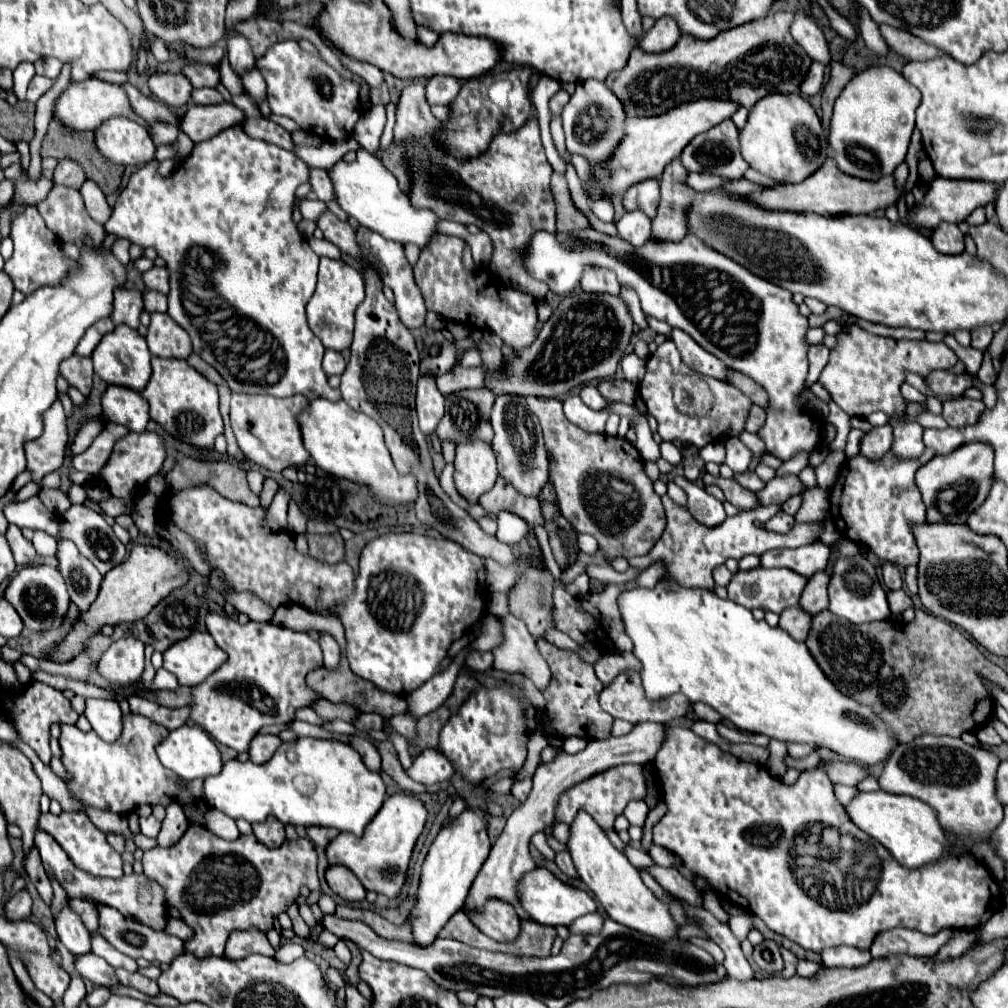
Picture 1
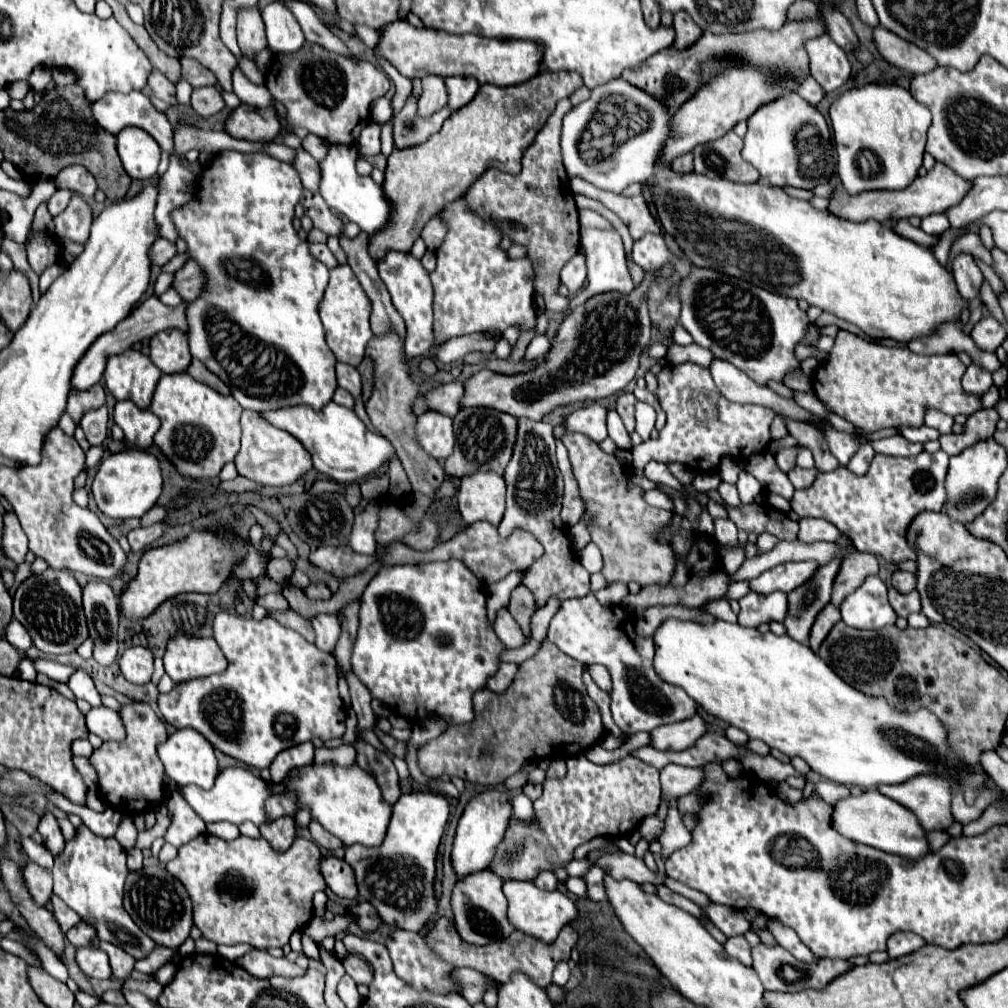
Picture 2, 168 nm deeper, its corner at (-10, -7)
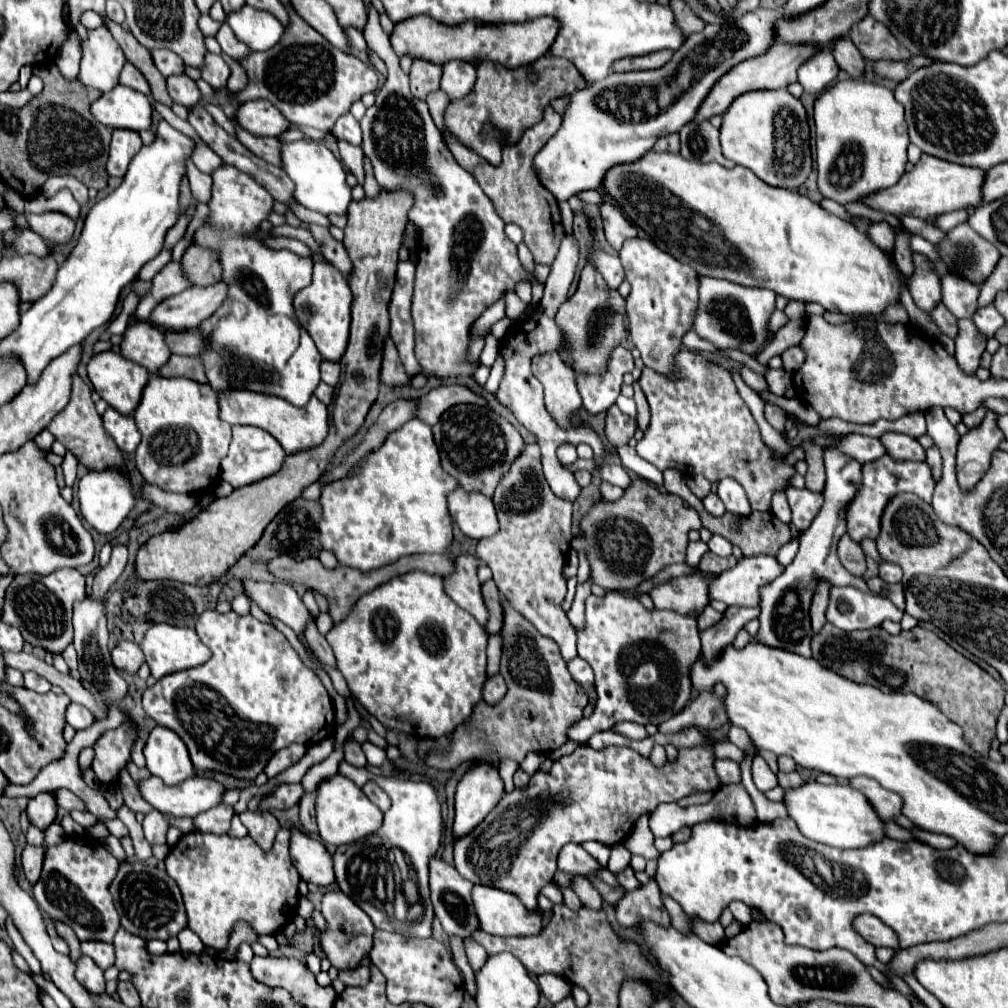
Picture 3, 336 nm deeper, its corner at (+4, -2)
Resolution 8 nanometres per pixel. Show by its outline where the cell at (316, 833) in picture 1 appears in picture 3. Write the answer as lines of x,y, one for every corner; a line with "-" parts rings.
316,790
304,794
300,800
300,824
308,834
318,836
318,830
316,830

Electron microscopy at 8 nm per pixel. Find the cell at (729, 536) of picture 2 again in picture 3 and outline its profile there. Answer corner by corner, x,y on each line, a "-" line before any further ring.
718,534
712,536
712,540
708,542
708,548
710,548
710,552
714,552
718,556
730,556
732,554
732,544

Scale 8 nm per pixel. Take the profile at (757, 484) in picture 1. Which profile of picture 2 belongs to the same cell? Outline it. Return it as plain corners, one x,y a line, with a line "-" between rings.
766,491
766,493
766,501
771,507
774,507
774,509
778,509
782,512
788,512
791,509
790,503
782,496
774,494
770,491

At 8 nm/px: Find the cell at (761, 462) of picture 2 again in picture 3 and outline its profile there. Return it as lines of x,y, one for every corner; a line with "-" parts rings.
780,492
774,494
774,498
772,498
772,514
784,524
792,522
792,514
790,514
790,506
788,506
786,494
780,494

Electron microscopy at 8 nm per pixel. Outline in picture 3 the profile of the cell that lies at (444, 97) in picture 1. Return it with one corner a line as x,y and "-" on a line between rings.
450,60
444,64
444,74
440,88
452,98
464,98
476,82
476,64
472,62
460,62
460,60

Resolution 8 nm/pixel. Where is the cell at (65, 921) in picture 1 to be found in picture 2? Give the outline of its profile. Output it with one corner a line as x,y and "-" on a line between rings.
78,947
76,963
88,977
108,979
112,975
110,965
108,965
108,955
100,947

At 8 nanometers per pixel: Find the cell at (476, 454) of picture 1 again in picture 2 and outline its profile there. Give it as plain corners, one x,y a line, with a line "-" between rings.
474,471
474,475
462,477
456,497
462,519
468,525
482,519
498,525
504,515
504,495
506,481
494,471

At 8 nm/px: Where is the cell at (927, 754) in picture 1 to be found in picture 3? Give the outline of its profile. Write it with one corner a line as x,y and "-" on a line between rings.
856,776
856,778
850,780
850,786
866,796
866,800
870,802
870,806
876,810
878,818
892,820
894,816
900,814
902,800
896,794
892,794
890,790
882,788
876,780
864,778
864,776
860,776
860,778

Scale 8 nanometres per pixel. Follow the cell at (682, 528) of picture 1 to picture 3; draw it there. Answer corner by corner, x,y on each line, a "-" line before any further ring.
706,606
706,610
702,612
702,616
698,620
698,630
708,630
710,626
714,626
720,620
722,620
722,614
716,612
712,606

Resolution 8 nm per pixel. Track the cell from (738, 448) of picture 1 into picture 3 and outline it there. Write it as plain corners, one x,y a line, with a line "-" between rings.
724,478
718,484
718,496
726,506
726,512
730,512
734,516
746,518
752,512
750,502
744,494
744,488
740,484
736,484
736,480
732,480
732,478

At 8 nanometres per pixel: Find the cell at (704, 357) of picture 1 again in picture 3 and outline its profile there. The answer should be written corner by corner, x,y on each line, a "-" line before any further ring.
846,434
846,438
842,442
832,444
832,446
842,450
844,454
856,458
862,464
882,458
886,454
886,448
880,442
880,438
870,438
870,436
862,436
862,434

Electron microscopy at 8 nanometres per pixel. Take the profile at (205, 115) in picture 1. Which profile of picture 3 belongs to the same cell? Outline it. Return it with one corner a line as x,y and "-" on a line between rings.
250,100
244,102
238,112
236,120
242,128
256,136
280,136
290,128
290,122
272,106
268,100

